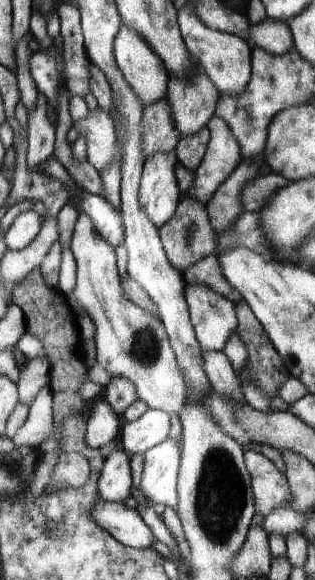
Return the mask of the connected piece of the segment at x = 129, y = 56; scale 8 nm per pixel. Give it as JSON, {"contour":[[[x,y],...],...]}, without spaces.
{"contour":[[[122,25],[114,40],[114,59],[117,67],[121,71],[127,85],[133,89],[133,93],[139,95],[143,105],[151,105],[166,98],[167,92],[167,70],[163,67],[163,62],[151,49],[150,45],[135,29],[129,25]]]}

